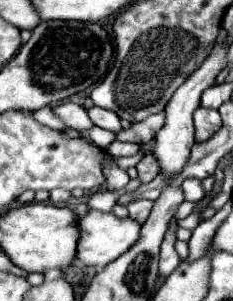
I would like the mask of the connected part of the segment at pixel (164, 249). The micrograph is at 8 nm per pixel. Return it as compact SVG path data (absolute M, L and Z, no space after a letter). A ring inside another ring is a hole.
M169 227L165 233L165 239L163 239L163 245L161 245L161 259L159 259L159 275L161 277L171 275L177 269L177 265L181 263L177 251L175 251L175 241L177 241L175 233L177 233L177 227Z

